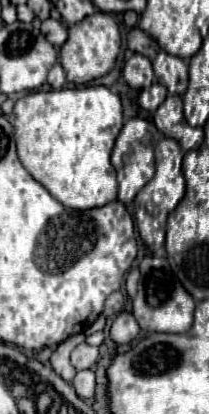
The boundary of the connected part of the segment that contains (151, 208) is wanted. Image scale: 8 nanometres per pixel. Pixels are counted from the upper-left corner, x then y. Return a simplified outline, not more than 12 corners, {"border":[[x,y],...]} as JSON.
{"border":[[155,147],[155,177],[135,197],[134,220],[150,250],[185,195],[184,151]]}

